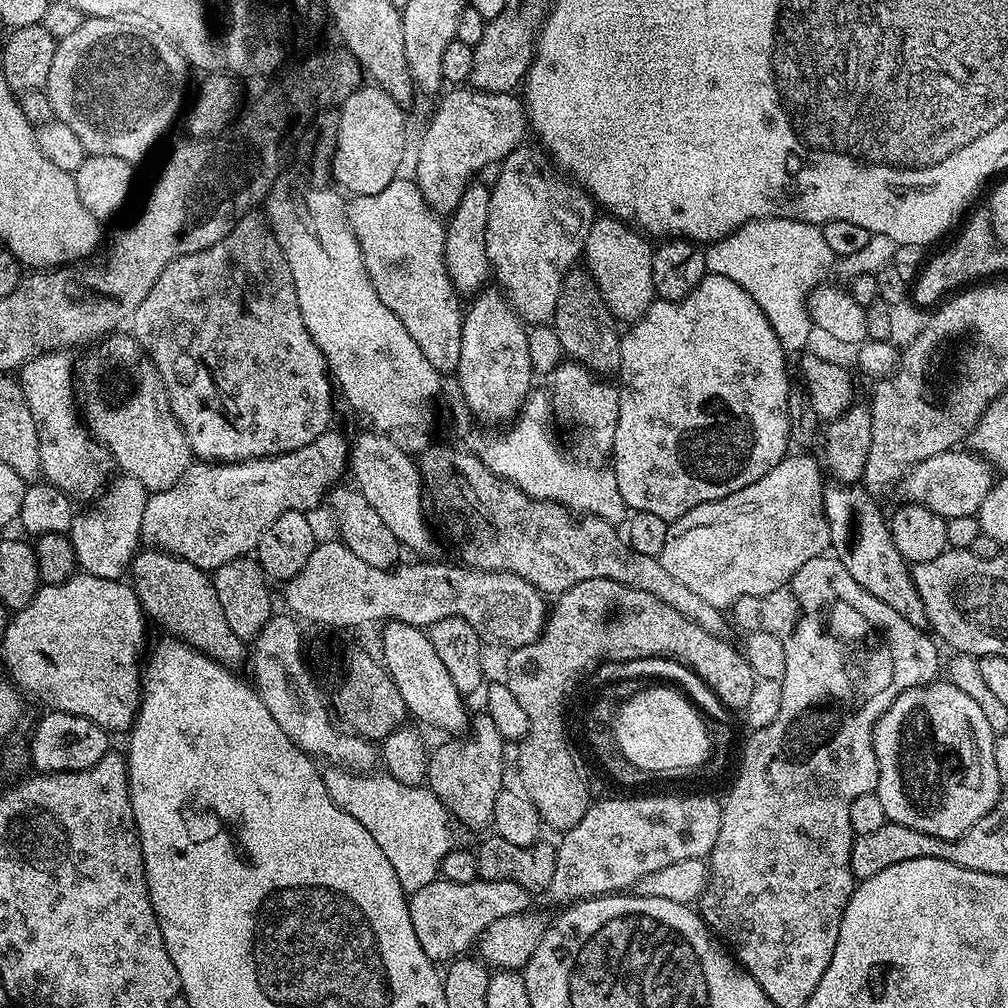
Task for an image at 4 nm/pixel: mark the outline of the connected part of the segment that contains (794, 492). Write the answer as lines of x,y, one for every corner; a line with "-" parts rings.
789,454
775,464
758,482
738,490
721,500
694,506
682,518
671,521
659,559
667,573
694,590
703,601
721,609
731,609
740,598
765,596
782,586
795,572
802,570
810,558
829,551
832,543
830,526
824,513
826,476
822,464
812,454

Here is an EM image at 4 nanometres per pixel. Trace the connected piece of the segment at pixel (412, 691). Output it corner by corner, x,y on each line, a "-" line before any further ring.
397,620
385,623
383,628
384,633
380,636
380,648
384,651
382,663
394,678
398,694
402,694
402,702
406,702
409,713
417,716
421,725
433,724
444,732
452,732
448,734
463,733
469,727
470,712
464,709
465,697
458,686
454,686
446,666
442,666
442,658
438,658
438,650
434,650
431,635

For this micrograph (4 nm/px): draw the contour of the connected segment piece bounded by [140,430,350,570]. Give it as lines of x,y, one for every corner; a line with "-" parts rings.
329,430
324,433
323,436
319,436
316,441
310,446
306,446
301,452
292,452
289,456
274,456
271,458
265,458
263,460
248,460
241,461
234,464
226,464
223,462
196,462
192,467
188,469
188,475
184,477
180,483
175,487
165,492
151,493
146,502
146,510
144,511
144,517
142,518
142,530
140,531
141,537
145,541
148,540
153,549
161,552
168,552
171,556
177,556
182,558
186,562
190,562
194,566
205,570
215,570
221,568
226,562
231,560
238,560
247,557
249,554
255,553
260,546
260,540
264,537
264,531
268,529
271,524
278,522
278,518
282,518
282,514
287,512
303,512
305,514
311,513
311,508
316,508
322,501
331,493
332,489
337,487
341,483
340,480
350,468
349,459
350,444
343,440
342,437
336,433
336,430

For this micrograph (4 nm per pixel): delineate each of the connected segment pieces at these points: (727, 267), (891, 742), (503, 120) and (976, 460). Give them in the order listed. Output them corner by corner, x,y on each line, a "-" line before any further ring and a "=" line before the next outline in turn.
750,220
741,228
735,228
726,238
715,241
707,249
706,257
707,271
711,275
738,282
738,286
742,286
742,290
746,290
746,294
750,294
750,298
758,302
774,334
778,334
785,353
800,354
807,349
804,347
812,334
814,335
813,322
807,308
808,296
815,288
825,283
824,275
827,274
828,267
834,264
832,251
830,246
826,246
826,238
822,238
819,226
801,220
=
933,682
919,688
908,688
902,694
898,694
898,698
894,698
891,704
881,711
880,719
877,720
876,728
872,732
872,745
880,771
875,793
882,802
885,817
893,824
910,826
910,830
922,830
922,834
930,834
934,838
942,840
954,841
962,834
966,834
966,830
970,830
970,826
974,826
974,822
978,822
978,818
985,816
1000,800
1002,785
998,778
998,766
994,766
996,737
997,733
990,730
990,722
986,722
986,714
982,714
978,702
974,702
974,698
970,698
970,694
962,694
962,690
958,690
958,686
947,682
=
456,86
443,93
444,101
432,116
420,149
416,152
416,176
414,183
420,188
422,198
437,214
452,214
462,202
469,184
477,179
476,172
487,164
499,165
515,148
525,143
524,135
529,135
528,109
519,95
510,92
477,92
471,86
=
960,451
934,454
934,458
926,458
914,465
912,471
907,472
898,485
898,491
904,495
903,499
926,506
945,520
977,515
982,506
982,498
986,498
986,494
992,489
994,469
988,461
977,456
975,452

